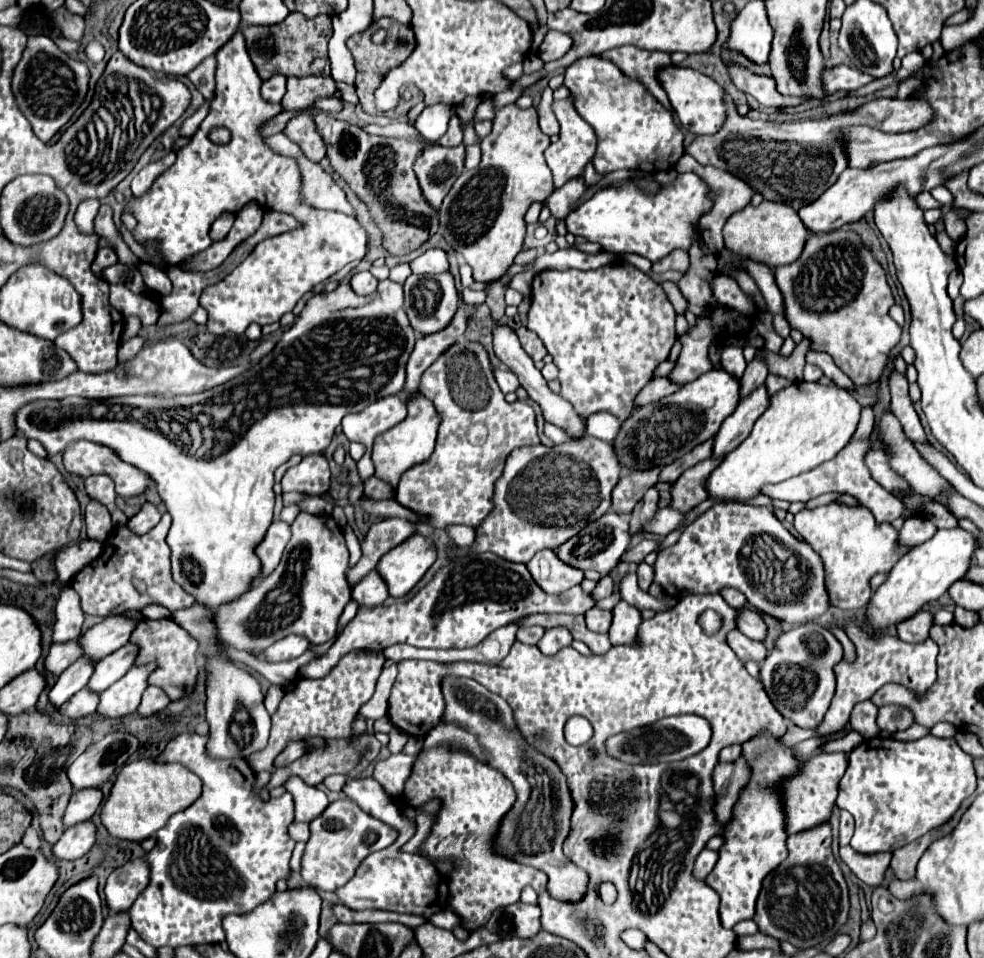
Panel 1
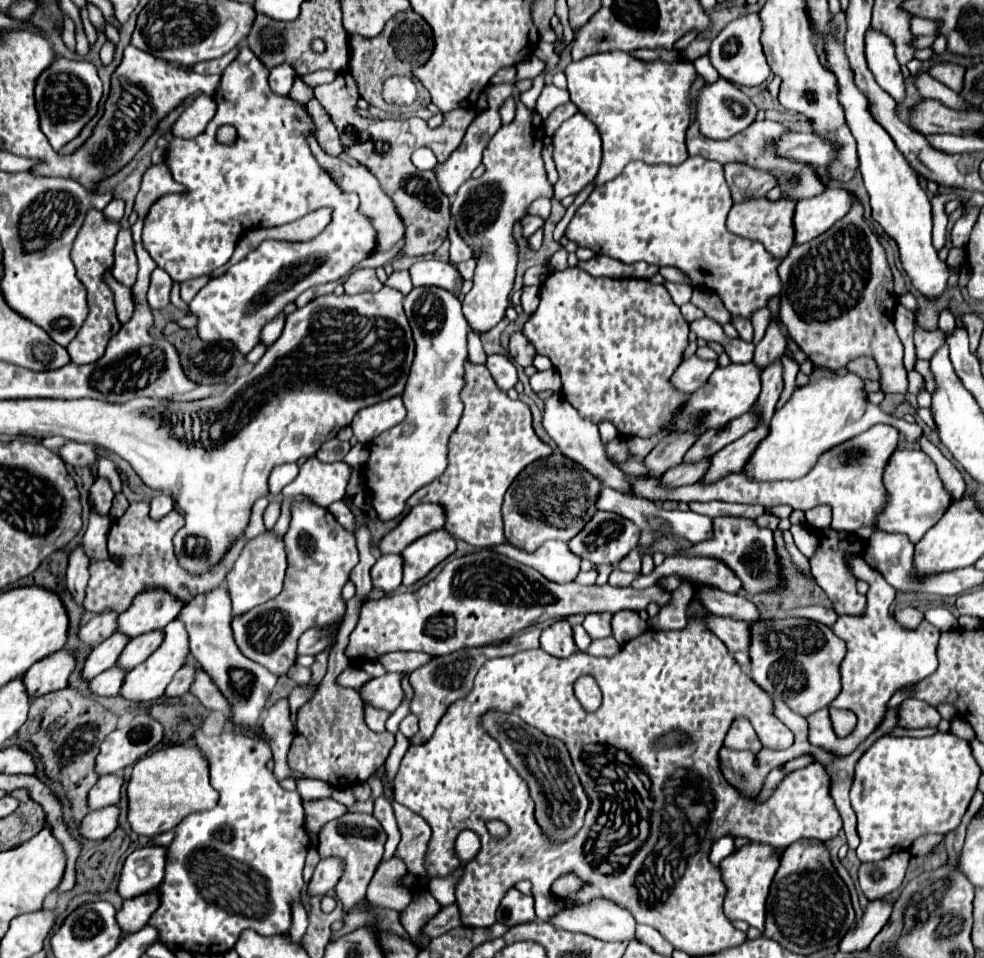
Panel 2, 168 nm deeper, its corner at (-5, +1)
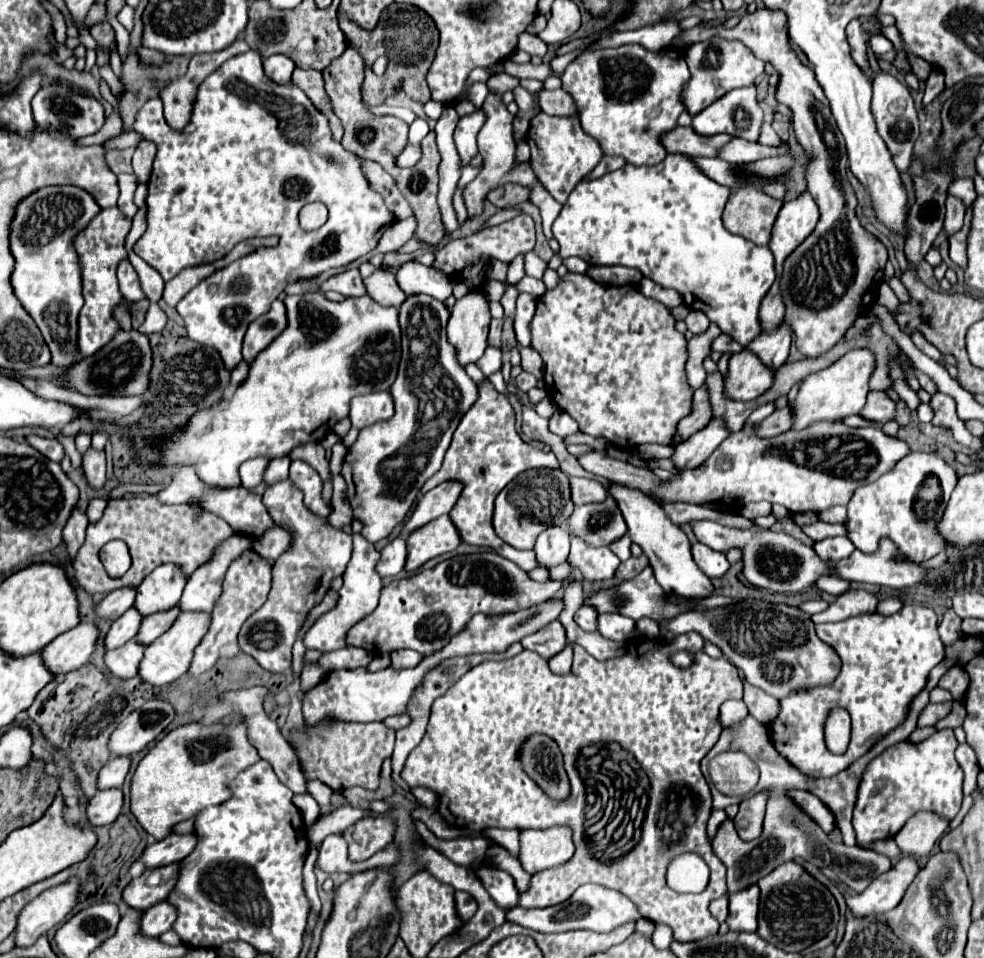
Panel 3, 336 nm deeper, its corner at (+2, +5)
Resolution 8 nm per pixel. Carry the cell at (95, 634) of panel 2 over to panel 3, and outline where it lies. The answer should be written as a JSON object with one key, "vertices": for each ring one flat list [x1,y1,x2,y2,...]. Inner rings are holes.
{"vertices":[[136,588,114,590,96,606,96,612,100,618,116,620,134,604,134,598,136,598]]}

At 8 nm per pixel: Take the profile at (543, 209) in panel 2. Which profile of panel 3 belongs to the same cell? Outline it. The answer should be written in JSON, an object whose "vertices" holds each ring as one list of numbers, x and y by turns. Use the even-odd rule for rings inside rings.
{"vertices":[[498,210,494,216,490,216,486,222,484,222,484,226,482,228,490,228,490,226,496,226,496,224,502,224,502,222,506,222,506,220,510,220,510,218,514,218,516,214,520,214,518,210]]}

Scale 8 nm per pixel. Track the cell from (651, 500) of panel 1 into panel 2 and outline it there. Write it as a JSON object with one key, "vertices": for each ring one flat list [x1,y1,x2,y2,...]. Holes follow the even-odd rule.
{"vertices":[[703,460,703,462,697,462,697,464,673,466,671,470,667,470,661,476,661,482,665,482,665,486,687,486,687,484,693,484,705,474,707,466,709,466,709,460]]}

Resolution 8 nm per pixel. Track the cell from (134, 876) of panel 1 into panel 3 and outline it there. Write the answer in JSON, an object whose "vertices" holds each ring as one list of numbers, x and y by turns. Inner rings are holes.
{"vertices":[[170,834,164,840,150,844,138,862,146,864,146,868,158,868,172,862,180,862,182,858,186,858,186,854,190,854,190,850,194,850,196,840,198,840,196,834,182,834,182,836]]}

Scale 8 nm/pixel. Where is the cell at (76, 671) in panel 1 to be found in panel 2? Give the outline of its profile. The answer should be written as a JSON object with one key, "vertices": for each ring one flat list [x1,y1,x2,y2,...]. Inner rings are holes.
{"vertices":[[115,632,111,638,107,638,103,644,95,646,91,650,91,654,87,656,85,664,83,664,83,670,81,670,81,676,83,680,93,680,97,674,105,672,107,668,111,668,115,664,115,660,119,658,121,650,125,648,127,644,127,636]]}

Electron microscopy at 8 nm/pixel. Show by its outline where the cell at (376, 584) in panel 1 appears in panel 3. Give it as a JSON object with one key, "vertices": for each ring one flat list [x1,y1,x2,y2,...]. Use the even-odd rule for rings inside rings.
{"vertices":[[396,538,382,550,376,570,380,572,382,578,398,576,404,570,404,564,406,564,406,540]]}

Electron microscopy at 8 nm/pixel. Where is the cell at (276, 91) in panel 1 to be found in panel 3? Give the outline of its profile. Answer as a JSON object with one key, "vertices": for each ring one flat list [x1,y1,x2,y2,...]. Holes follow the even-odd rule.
{"vertices":[[274,54,270,58,264,58,264,72,268,78,272,78,278,84,290,82,290,76,294,72,294,62,284,54]]}

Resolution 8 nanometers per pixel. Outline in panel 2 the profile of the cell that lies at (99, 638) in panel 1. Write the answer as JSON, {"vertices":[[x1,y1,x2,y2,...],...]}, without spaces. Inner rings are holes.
{"vertices":[[145,590,133,600,129,610,119,614,117,632,135,638,151,630,163,630,181,608,183,604,165,590]]}

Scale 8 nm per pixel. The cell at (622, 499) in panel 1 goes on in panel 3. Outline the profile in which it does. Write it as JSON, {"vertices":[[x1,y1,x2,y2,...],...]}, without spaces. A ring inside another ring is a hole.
{"vertices":[[702,386,702,388,698,388,694,392,692,414,686,416,678,424,678,438,680,440,688,440,692,434,702,430,710,420,712,420,712,406,710,406,710,398,708,398,708,388]]}

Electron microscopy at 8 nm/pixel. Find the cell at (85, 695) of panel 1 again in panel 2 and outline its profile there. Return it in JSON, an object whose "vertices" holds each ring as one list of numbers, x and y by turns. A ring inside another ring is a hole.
{"vertices":[[113,666,105,672,101,672,99,676,95,676,91,682,89,682,89,690,93,696,97,698,109,698,109,696,117,696,121,684,123,684,123,678,125,678,125,670]]}

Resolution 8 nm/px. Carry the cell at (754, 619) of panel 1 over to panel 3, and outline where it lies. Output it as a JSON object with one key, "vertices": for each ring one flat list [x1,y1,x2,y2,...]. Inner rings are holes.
{"vertices":[[612,484,610,490,612,498,618,502,622,516,628,524,628,536,634,544,642,548,646,558,650,560,650,566,654,570,656,582,664,588,664,592,684,598,704,598,712,594,710,578,696,566,690,554,690,542,688,536,680,530,680,526,672,524,670,518,664,514,662,506,654,502,650,496,646,496,640,490,626,488,622,484]]}

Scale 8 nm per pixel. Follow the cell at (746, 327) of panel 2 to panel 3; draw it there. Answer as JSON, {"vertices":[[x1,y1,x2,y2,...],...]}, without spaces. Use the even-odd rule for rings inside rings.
{"vertices":[[782,322,774,330,762,332,748,348,754,354,758,354,766,366,778,370,788,358,790,342,792,342,792,330,790,326,786,326,786,322]]}

